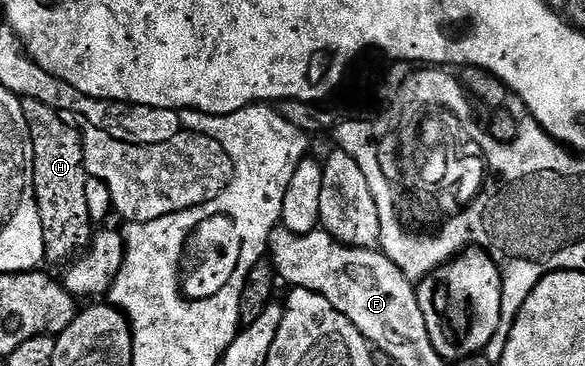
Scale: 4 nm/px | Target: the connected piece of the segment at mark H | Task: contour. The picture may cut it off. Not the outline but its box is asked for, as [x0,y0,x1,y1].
[21,98,95,264]

